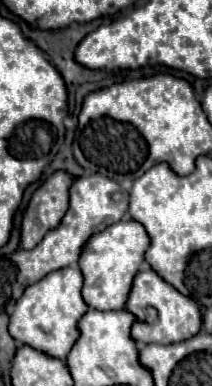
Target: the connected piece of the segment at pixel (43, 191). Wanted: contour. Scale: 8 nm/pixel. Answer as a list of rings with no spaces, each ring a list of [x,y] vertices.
[[[56,171],[54,175],[50,175],[46,179],[46,183],[32,195],[28,207],[26,207],[26,213],[24,213],[24,219],[22,219],[22,247],[24,249],[32,249],[34,245],[38,245],[38,241],[42,241],[42,237],[50,231],[50,229],[56,229],[68,209],[68,189],[72,185],[74,177],[68,175],[66,171]]]

